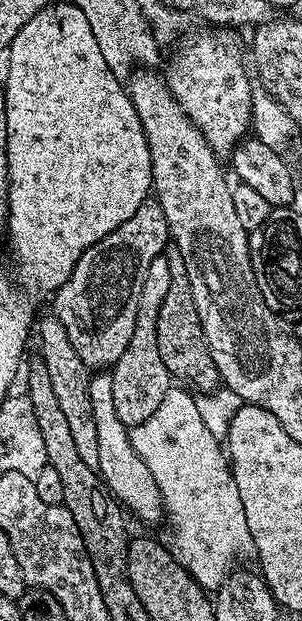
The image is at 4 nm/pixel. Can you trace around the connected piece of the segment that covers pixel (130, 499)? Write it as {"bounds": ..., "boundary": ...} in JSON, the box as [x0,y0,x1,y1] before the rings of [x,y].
{"bounds":[89,373,161,522],"boundary":[[[92,373],[89,396],[93,404],[93,420],[97,420],[97,448],[99,449],[97,470],[101,475],[103,485],[132,515],[135,513],[143,522],[153,521],[155,513],[157,515],[160,513],[161,506],[155,500],[143,502],[143,486],[139,483],[141,463],[137,452],[133,452],[129,428],[125,424],[121,424],[120,418],[117,417],[117,407],[113,404],[113,380],[110,373]]]}

